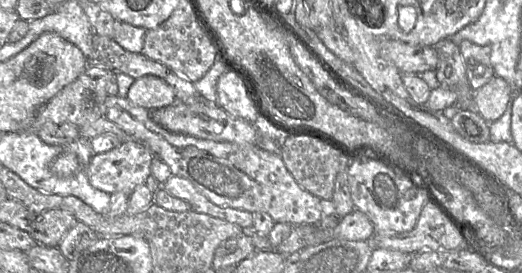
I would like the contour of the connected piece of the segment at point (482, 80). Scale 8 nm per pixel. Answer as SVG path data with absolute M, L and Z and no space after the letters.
M468 40L462 41L458 47L465 64L469 84L476 92L495 76L489 54L485 48Z

